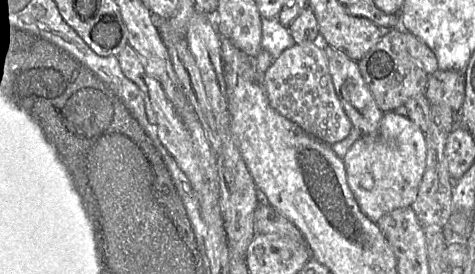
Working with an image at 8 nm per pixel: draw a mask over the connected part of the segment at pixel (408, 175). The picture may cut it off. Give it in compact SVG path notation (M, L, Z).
M385 112L378 134L357 139L343 158L347 183L360 210L377 222L392 210L411 206L425 171L426 154L423 131L408 117Z

